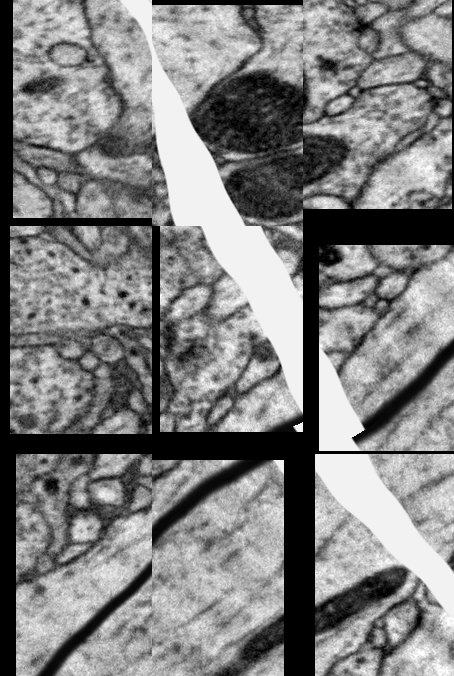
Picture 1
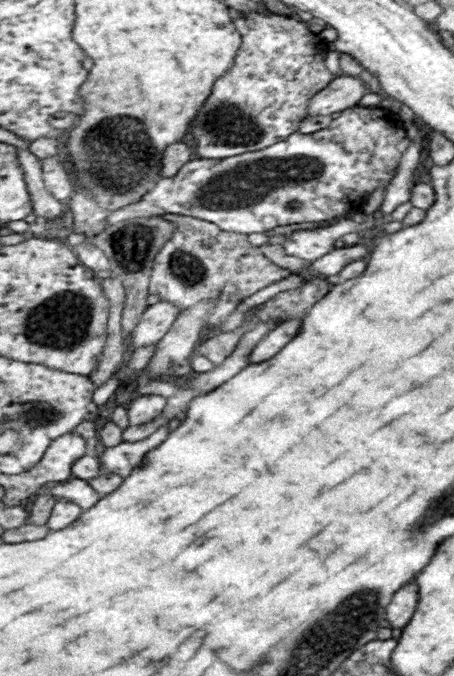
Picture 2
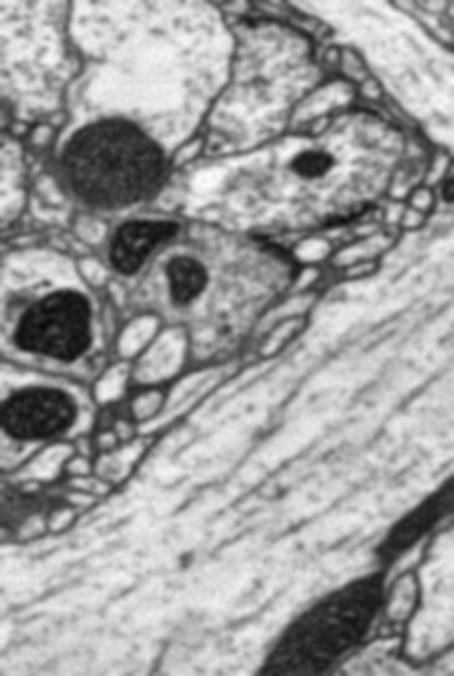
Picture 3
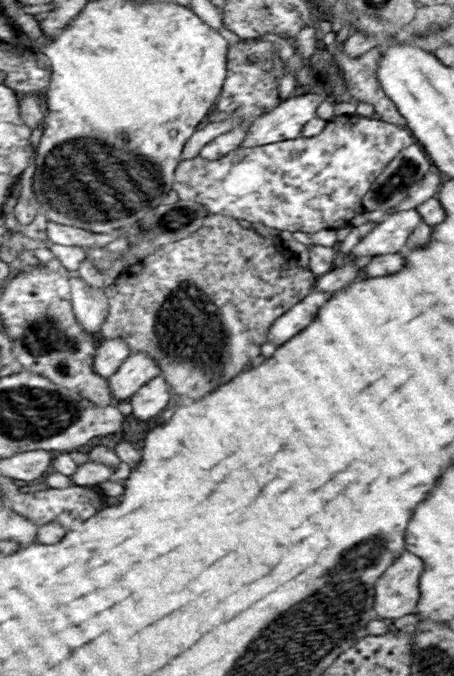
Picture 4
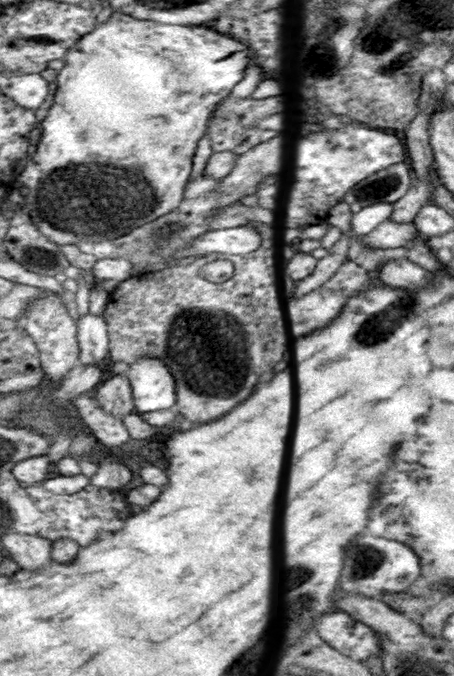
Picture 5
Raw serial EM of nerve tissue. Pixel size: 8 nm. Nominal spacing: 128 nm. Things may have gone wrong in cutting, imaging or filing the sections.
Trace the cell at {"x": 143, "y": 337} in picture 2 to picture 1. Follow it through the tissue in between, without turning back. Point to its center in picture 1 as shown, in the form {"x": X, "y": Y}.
{"x": 197, "y": 298}

